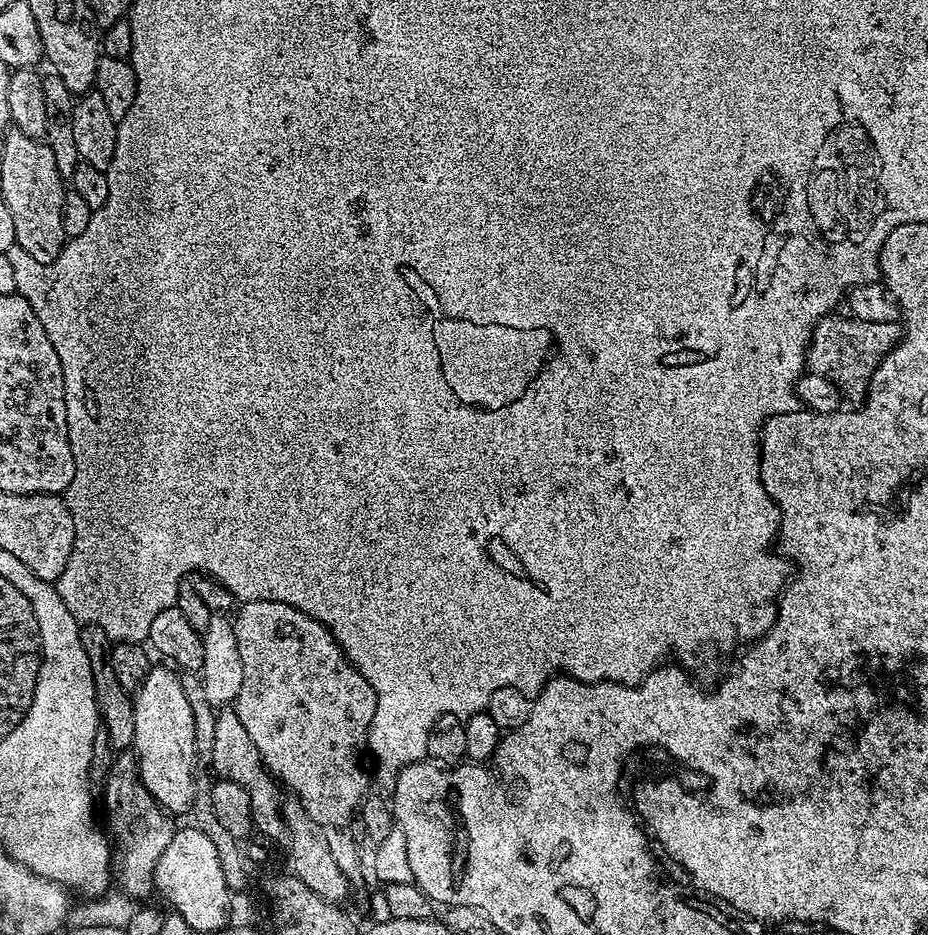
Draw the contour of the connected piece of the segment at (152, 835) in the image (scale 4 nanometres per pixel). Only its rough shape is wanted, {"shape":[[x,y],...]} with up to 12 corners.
{"shape":[[124,750],[104,784],[121,889],[146,900],[175,820]]}

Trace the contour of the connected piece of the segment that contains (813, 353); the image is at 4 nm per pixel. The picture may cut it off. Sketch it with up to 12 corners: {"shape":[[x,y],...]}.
{"shape":[[823,316],[808,372],[863,397],[902,339],[897,322]]}

